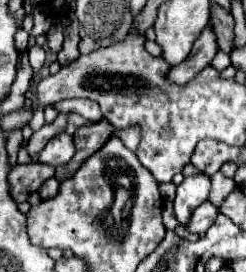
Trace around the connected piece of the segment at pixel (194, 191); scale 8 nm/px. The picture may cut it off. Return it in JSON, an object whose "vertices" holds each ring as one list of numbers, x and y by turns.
{"vertices":[[197,174,197,176,187,176,179,186,177,186,177,198,175,198,175,216,179,226,187,228,189,216,193,210,203,204,209,198,209,176,207,174]]}

